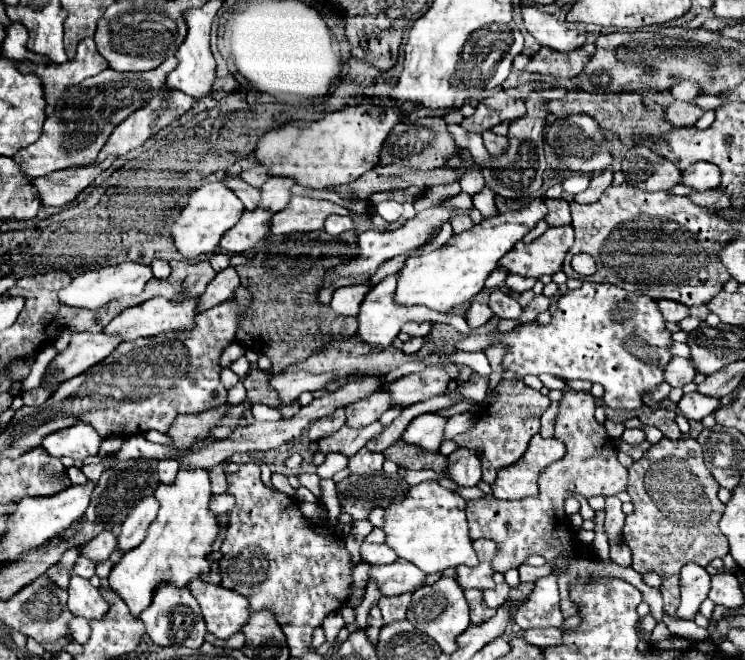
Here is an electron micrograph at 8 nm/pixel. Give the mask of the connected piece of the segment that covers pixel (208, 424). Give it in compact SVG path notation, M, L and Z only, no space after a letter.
M222 404L222 406L214 406L214 410L204 410L202 414L178 416L168 430L168 434L174 440L174 448L188 448L190 444L210 436L210 430L226 416L228 410L230 404Z

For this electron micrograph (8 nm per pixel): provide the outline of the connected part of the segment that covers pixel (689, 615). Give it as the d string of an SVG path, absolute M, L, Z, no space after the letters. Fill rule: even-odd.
M686 564L680 572L680 590L682 602L678 606L678 616L682 620L692 620L710 590L710 574L706 568L698 564Z

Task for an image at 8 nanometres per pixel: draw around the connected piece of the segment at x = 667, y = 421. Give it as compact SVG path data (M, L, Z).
M658 408L658 410L652 410L648 414L640 414L640 422L646 424L646 426L656 426L666 438L670 440L678 440L680 438L680 430L674 422L674 412L672 410L666 410L666 408Z

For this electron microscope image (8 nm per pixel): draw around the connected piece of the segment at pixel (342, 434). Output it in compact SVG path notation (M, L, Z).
M374 422L370 426L362 426L362 428L350 428L350 426L342 426L336 434L330 434L322 440L318 440L320 444L320 452L328 454L328 452L340 452L344 456L352 456L356 454L368 440L380 436L384 430L382 422Z

